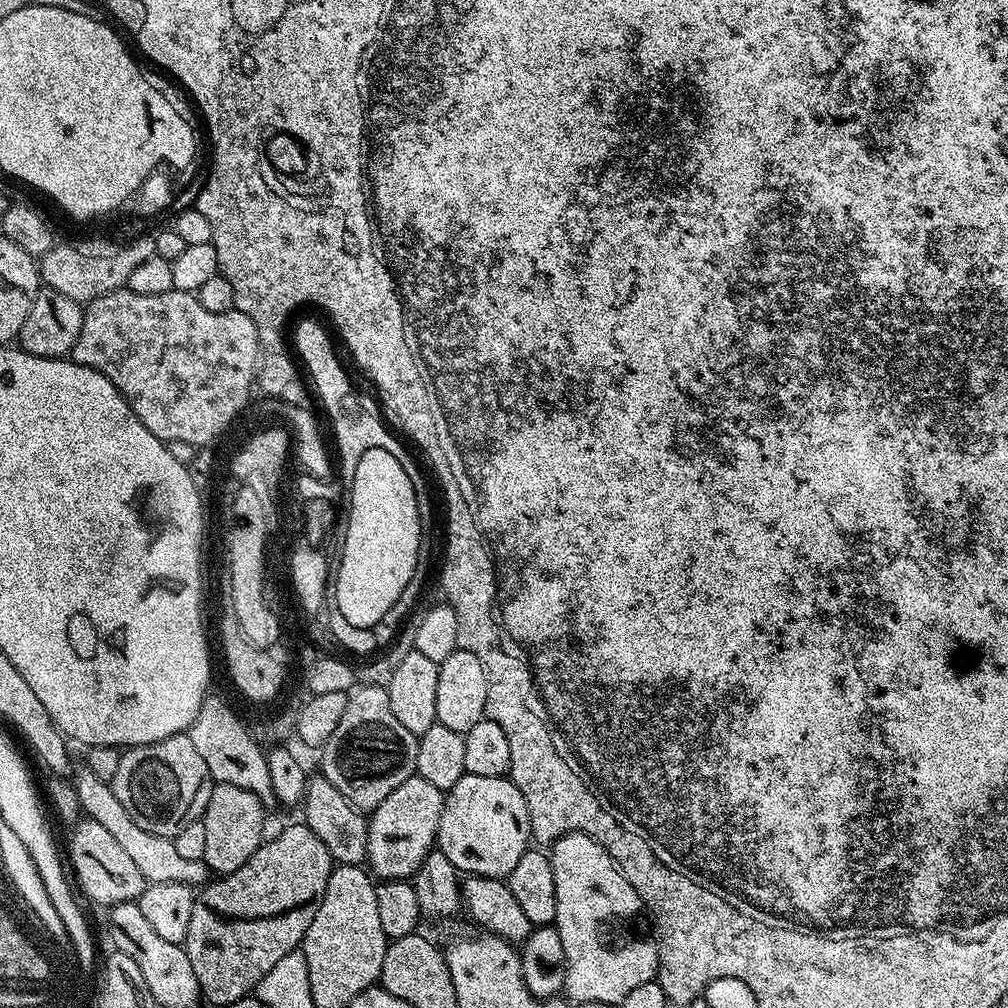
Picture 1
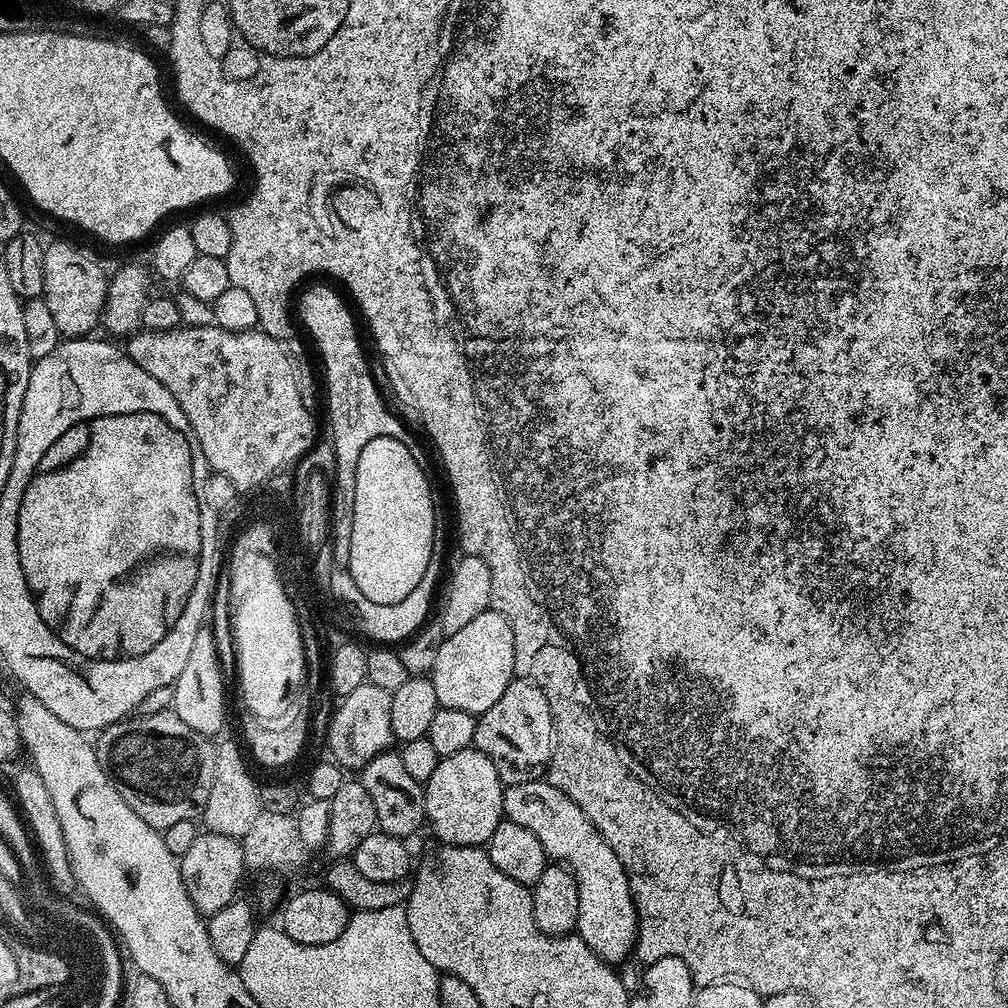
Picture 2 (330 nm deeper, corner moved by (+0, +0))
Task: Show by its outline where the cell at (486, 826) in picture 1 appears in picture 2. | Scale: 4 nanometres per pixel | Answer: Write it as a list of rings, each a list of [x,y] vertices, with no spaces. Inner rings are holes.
[[[475,746],[458,750],[458,754],[442,756],[438,766],[434,766],[434,774],[430,774],[423,785],[426,824],[429,829],[432,827],[441,845],[471,848],[487,845],[500,821],[505,819],[506,786],[500,781],[498,770],[494,770],[494,762]]]

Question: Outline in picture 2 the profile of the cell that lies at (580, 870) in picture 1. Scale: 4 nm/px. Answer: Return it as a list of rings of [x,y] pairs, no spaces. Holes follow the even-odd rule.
[[[547,779],[531,780],[521,784],[509,784],[504,790],[504,815],[507,819],[518,822],[518,826],[526,826],[531,830],[538,842],[542,842],[542,850],[553,861],[567,867],[572,877],[576,879],[578,886],[578,922],[576,923],[575,935],[580,937],[598,958],[609,966],[620,966],[627,956],[633,955],[636,946],[636,922],[637,914],[634,906],[634,898],[630,890],[630,882],[618,854],[610,850],[610,846],[602,838],[602,834],[582,814],[578,807],[562,790],[558,790]]]

